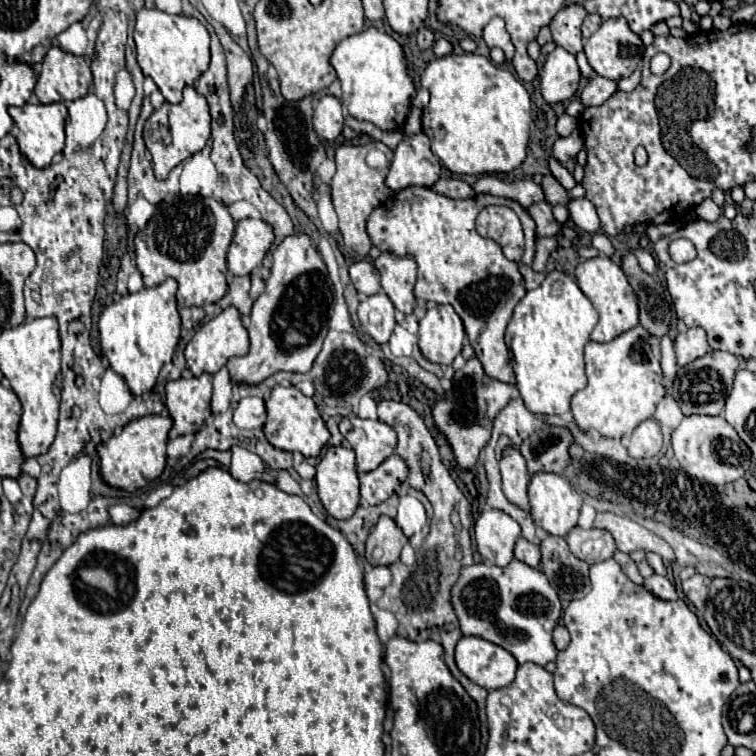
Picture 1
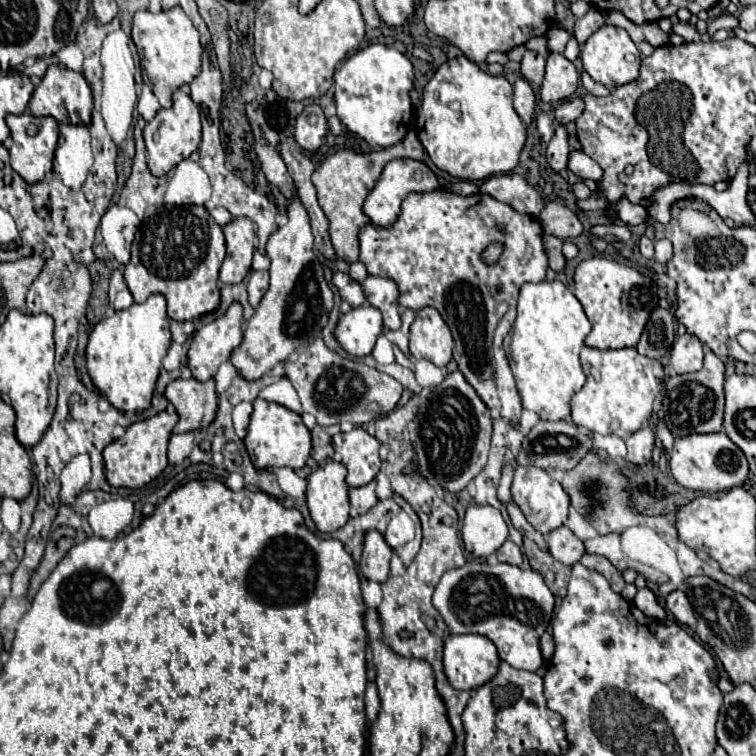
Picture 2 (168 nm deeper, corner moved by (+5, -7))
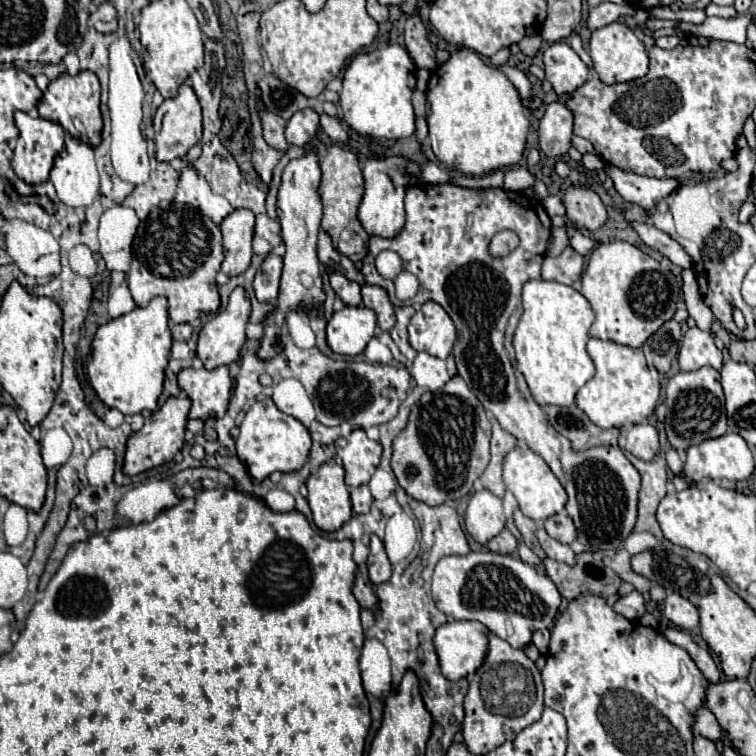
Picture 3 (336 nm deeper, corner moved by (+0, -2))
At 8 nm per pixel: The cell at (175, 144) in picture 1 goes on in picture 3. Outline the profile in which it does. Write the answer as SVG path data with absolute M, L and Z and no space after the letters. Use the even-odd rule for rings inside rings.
M183 84L175 98L165 100L161 104L161 108L157 110L157 116L161 116L161 124L155 132L155 148L157 148L159 162L171 162L175 158L185 156L189 152L189 148L201 140L201 130L203 130L201 104L189 84Z

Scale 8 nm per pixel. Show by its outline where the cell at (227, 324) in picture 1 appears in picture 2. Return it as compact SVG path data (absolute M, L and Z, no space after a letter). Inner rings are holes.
M232 303L228 311L194 333L188 349L188 367L198 381L216 375L218 367L242 343L242 305Z

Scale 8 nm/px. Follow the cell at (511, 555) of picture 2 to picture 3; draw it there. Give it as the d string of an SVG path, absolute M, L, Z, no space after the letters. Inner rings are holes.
M505 528L497 538L493 538L493 540L487 544L487 548L489 548L491 552L497 552L497 554L513 554L513 552L517 550L517 540L515 540L515 536Z

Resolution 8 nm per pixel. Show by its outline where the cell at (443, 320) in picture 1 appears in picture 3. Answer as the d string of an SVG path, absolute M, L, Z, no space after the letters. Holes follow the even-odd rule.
M425 302L409 324L409 344L417 352L427 352L445 360L455 344L455 324L437 302Z

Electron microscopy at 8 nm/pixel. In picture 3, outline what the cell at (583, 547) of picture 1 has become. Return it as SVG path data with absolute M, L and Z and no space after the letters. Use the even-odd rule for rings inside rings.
M561 512L561 514L555 514L551 518L545 520L545 530L551 538L563 542L563 544L573 544L577 540L577 530L575 530L575 524L571 522L571 518Z

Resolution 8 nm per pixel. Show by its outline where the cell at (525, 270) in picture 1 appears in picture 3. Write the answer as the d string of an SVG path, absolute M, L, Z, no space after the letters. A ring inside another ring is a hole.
M571 246L559 256L549 256L543 262L543 280L553 280L561 284L573 284L583 272L583 256L579 256Z

